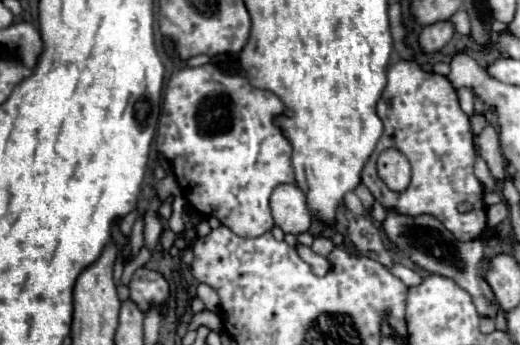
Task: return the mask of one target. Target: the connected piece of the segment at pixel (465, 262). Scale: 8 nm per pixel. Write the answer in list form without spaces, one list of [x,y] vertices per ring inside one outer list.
[[[387,208],[387,218],[383,222],[383,230],[387,238],[421,270],[427,270],[431,274],[439,274],[445,278],[451,278],[461,286],[477,306],[477,314],[481,318],[495,318],[497,316],[497,300],[493,298],[493,290],[489,290],[489,282],[485,282],[485,270],[483,270],[483,242],[469,240],[469,242],[457,242],[449,230],[445,230],[443,222],[423,214],[423,216],[409,216],[401,214],[393,208]]]

